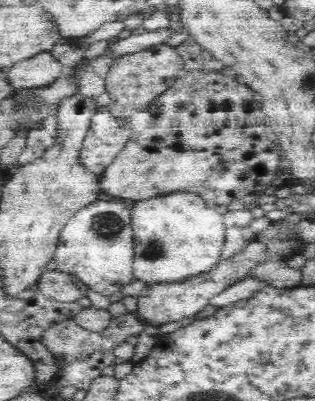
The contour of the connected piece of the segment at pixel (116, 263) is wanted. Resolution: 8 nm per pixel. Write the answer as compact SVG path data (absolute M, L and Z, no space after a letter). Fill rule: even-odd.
M122 198L96 200L76 213L62 229L56 249L56 270L67 273L102 295L112 295L133 278L134 236L130 221L131 202Z

